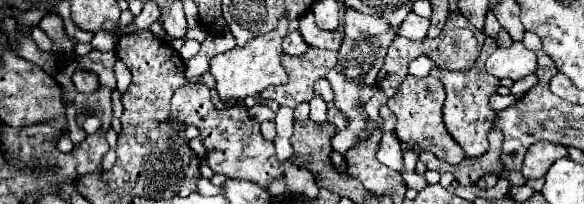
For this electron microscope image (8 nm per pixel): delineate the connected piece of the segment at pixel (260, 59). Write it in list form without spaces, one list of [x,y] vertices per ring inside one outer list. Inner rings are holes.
[[[281,19],[277,29],[273,29],[271,33],[255,37],[247,45],[235,47],[235,49],[221,53],[221,55],[215,55],[211,59],[209,73],[215,77],[217,93],[219,93],[219,99],[223,103],[229,99],[245,99],[249,95],[255,97],[263,89],[267,89],[269,85],[283,85],[283,81],[287,81],[287,73],[279,63],[281,41],[285,35],[287,35],[287,19]]]

